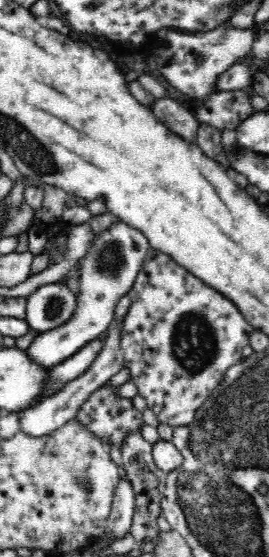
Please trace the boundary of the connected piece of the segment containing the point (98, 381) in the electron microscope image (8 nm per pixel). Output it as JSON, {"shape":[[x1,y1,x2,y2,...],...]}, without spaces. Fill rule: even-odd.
{"shape":[[125,317,115,318,108,326,101,351,96,355,88,370,85,370,79,377,69,380,58,392,52,393,26,410,19,411,19,425,22,431,26,431,32,436,44,436,44,434,60,428,65,422,77,416,82,403,86,402,98,387,104,386,114,374,118,374,124,368,124,353,120,344,124,320]]}

